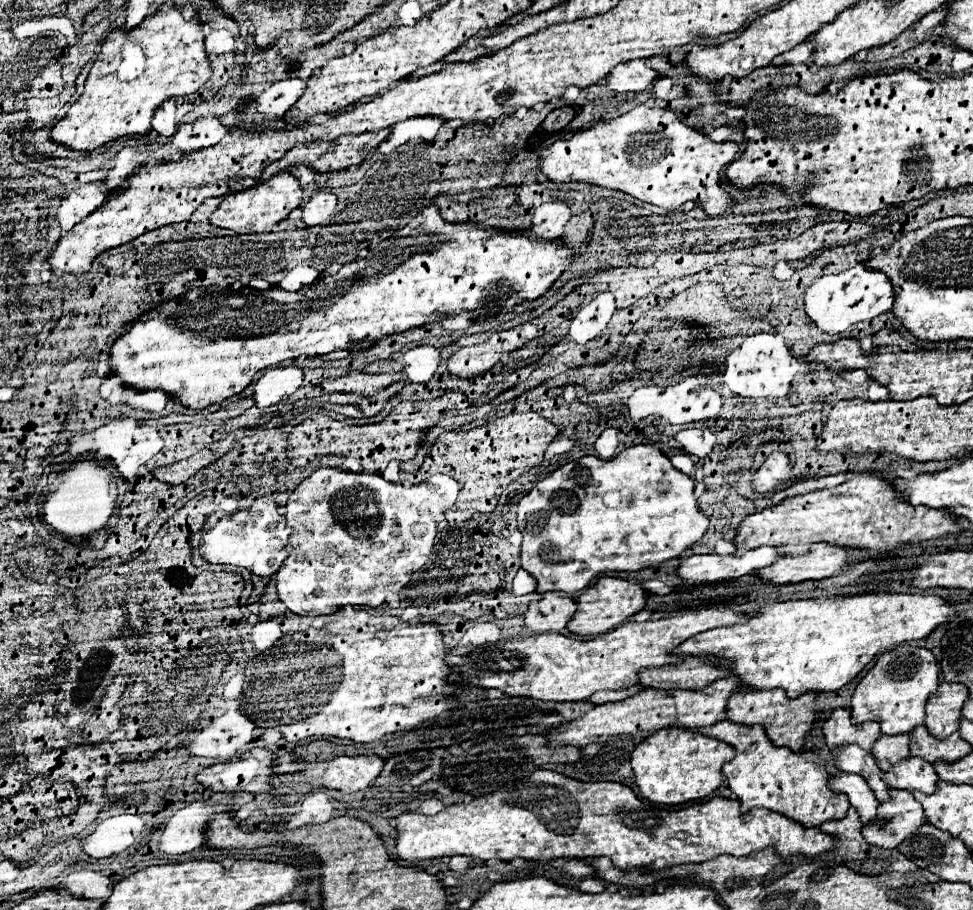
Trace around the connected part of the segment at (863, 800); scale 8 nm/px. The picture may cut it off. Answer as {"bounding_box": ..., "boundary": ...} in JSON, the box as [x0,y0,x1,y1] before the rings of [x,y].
{"bounding_box":[829,772,877,824],"boundary":[[[837,772],[833,776],[829,776],[829,788],[837,794],[845,794],[851,802],[851,806],[859,812],[859,818],[863,824],[869,824],[871,820],[875,820],[877,816],[877,798],[873,796],[871,788],[867,786],[867,782],[857,776],[857,774],[845,774],[845,772]]]}

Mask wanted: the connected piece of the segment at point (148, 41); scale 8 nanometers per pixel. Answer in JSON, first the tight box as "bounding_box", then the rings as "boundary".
{"bounding_box":[49,8,211,152],"boundary":[[[169,8],[167,12],[157,12],[149,18],[145,18],[137,28],[123,32],[123,30],[113,30],[103,46],[101,52],[91,66],[89,78],[85,82],[85,92],[79,96],[79,100],[69,108],[67,116],[59,120],[49,138],[69,150],[79,150],[79,152],[93,152],[101,148],[103,144],[123,138],[123,136],[145,136],[151,130],[151,118],[159,104],[163,104],[169,98],[179,98],[179,96],[189,96],[197,92],[211,76],[211,64],[207,60],[205,48],[203,48],[203,32],[201,32],[201,22],[195,16],[193,20],[185,22],[181,16],[179,8]]]}

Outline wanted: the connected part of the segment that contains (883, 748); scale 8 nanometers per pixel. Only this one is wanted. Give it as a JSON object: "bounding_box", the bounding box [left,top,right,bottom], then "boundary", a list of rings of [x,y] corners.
{"bounding_box":[873,734,909,772],"boundary":[[[899,734],[899,736],[881,736],[875,744],[873,744],[873,758],[879,764],[879,768],[883,772],[887,772],[893,764],[897,764],[899,760],[909,756],[909,734]]]}

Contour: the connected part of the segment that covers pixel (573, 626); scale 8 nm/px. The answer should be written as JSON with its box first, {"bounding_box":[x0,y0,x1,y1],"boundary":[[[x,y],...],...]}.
{"bounding_box":[567,576,645,636],"boundary":[[[603,576],[595,584],[585,588],[575,598],[575,602],[577,602],[577,610],[575,610],[573,618],[567,622],[569,634],[575,634],[575,636],[597,636],[597,634],[605,634],[605,632],[617,628],[629,616],[633,616],[635,612],[643,610],[643,606],[645,606],[645,590],[637,582],[629,582],[625,578]]]}

